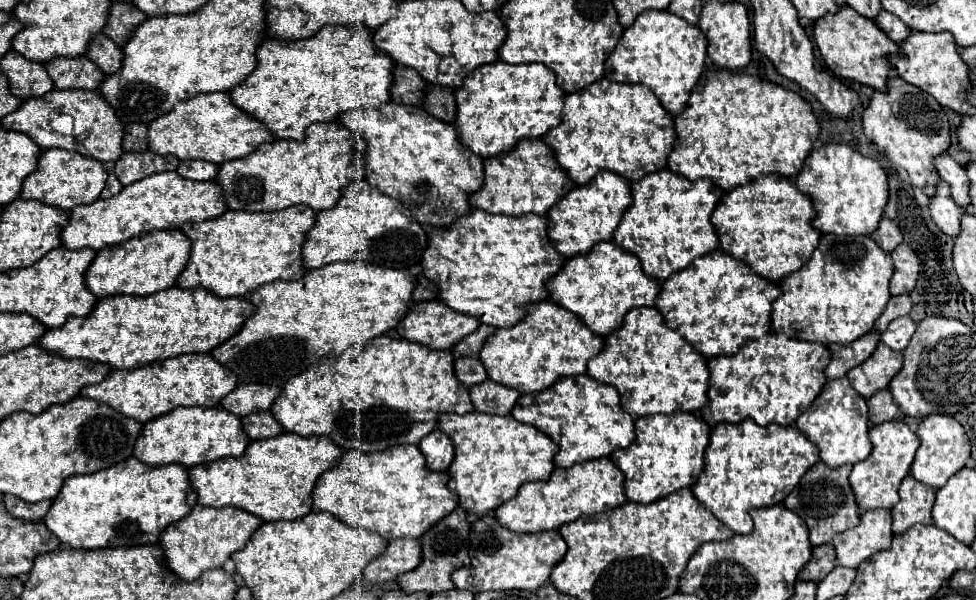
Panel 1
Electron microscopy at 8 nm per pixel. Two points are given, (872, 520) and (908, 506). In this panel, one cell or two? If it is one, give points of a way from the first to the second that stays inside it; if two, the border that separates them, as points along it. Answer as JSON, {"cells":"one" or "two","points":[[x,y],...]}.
{"cells":"two","points":[[890,510],[892,517],[891,529],[894,535]]}

